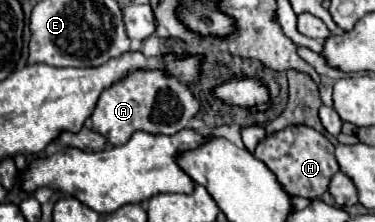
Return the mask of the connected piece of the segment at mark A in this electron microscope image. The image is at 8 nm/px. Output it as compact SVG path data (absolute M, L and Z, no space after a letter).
M133 70L111 88L103 90L91 114L93 130L103 134L109 144L121 146L135 132L177 134L197 114L199 102L189 88L165 70Z

